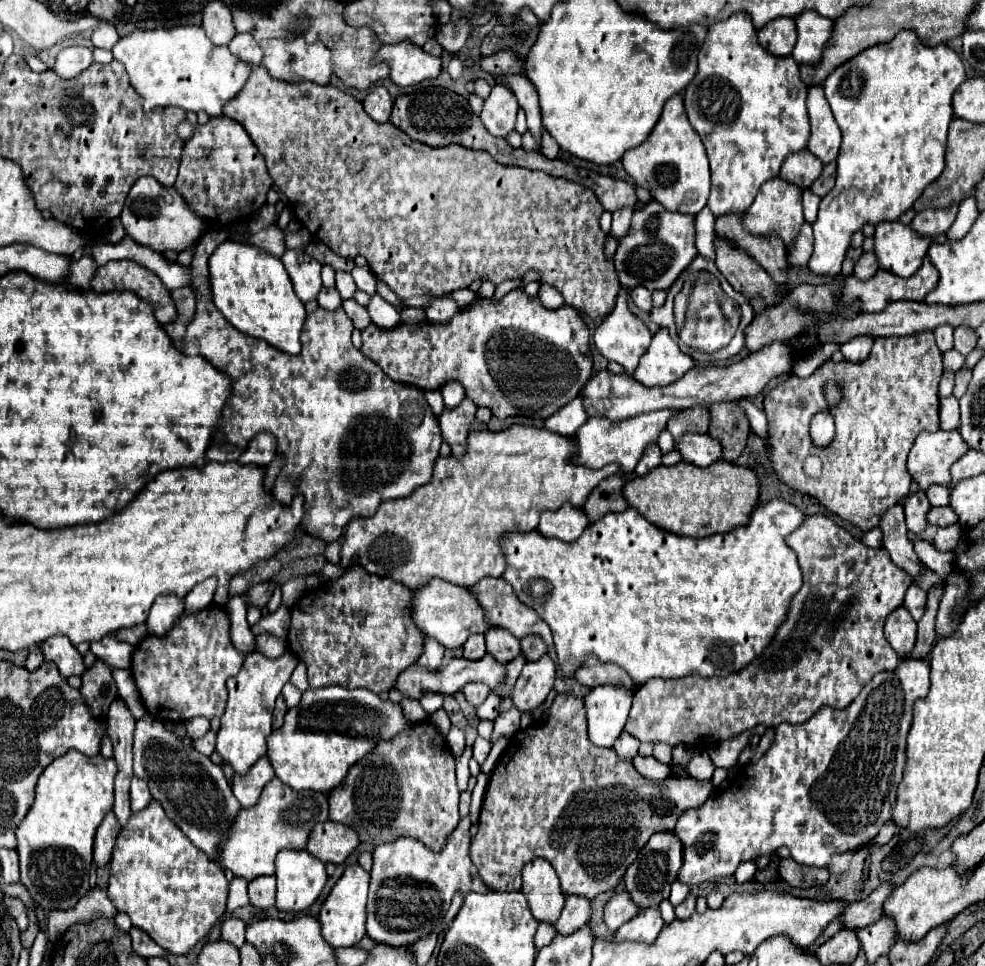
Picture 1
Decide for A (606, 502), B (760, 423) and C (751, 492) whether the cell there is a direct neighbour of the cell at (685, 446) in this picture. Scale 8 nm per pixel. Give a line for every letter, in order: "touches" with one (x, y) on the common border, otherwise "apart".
A: apart
B: apart
C: touches (700, 465)

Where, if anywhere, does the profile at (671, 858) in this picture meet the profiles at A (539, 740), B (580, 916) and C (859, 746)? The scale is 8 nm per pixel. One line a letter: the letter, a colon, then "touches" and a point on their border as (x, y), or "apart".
A: touches (641, 850)
B: apart
C: touches (682, 852)

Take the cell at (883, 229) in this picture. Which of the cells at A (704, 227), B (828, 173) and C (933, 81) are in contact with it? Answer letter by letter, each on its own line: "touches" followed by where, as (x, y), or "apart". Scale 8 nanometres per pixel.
A: apart
B: apart
C: touches (885, 220)

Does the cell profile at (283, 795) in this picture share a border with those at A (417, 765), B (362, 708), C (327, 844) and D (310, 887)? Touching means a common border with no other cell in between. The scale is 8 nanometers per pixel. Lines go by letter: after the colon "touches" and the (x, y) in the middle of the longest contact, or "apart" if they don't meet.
A: touches (328, 806)
B: touches (299, 790)
C: touches (311, 831)
D: touches (282, 850)

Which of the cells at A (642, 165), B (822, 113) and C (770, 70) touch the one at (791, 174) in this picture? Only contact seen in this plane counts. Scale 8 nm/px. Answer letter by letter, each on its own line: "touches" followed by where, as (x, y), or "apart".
A: apart
B: touches (816, 156)
C: touches (787, 158)

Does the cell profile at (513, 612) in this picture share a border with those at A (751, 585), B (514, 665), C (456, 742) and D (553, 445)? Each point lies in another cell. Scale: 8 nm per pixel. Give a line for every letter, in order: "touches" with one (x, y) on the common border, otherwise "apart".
A: touches (530, 607)
B: apart
C: apart
D: touches (484, 577)

